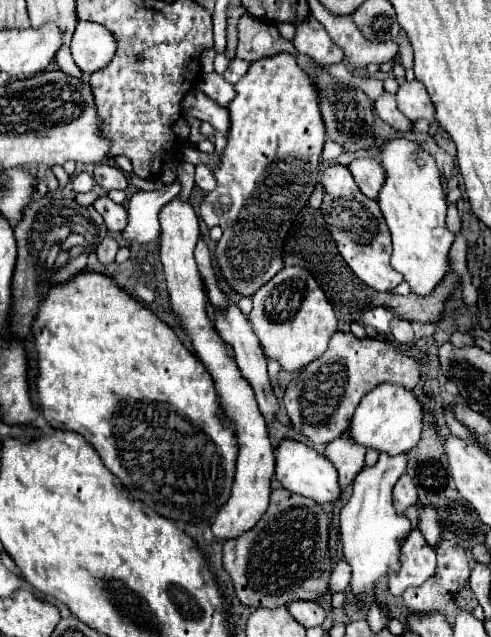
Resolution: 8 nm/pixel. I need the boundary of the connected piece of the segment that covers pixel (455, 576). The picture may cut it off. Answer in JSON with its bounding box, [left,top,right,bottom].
[403,541,471,613]

